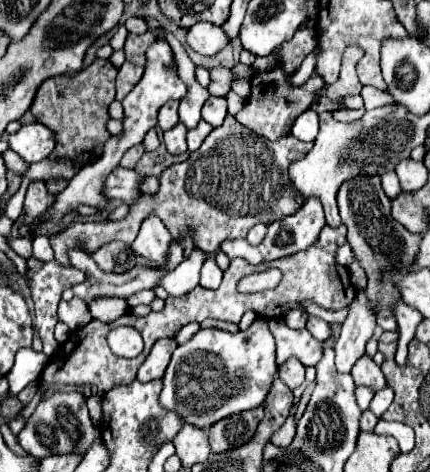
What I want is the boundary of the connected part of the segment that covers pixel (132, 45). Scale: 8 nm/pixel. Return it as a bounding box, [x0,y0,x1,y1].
[123,30,165,66]

